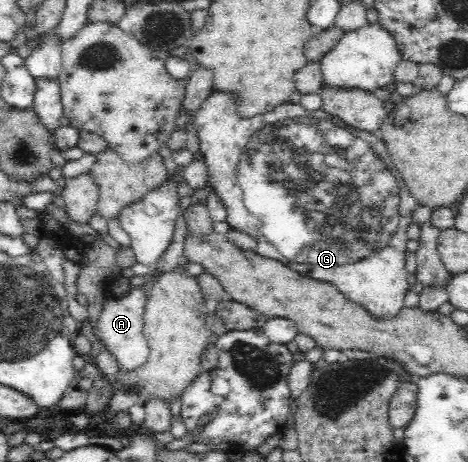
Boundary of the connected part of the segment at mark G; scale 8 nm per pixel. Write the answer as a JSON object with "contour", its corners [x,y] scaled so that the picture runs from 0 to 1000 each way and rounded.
{"contour":[[[457,195],[440,219],[423,232],[417,245],[417,266],[425,297],[425,327],[438,340],[444,359],[447,387],[442,400],[451,413],[474,435],[485,457],[485,481],[496,498],[536,509],[547,519],[545,545],[560,556],[600,565],[618,580],[671,606],[688,606],[716,617],[748,652],[771,660],[797,686],[821,693],[844,686],[863,660],[863,641],[872,630],[872,589],[868,569],[868,526],[872,526],[870,494],[885,478],[880,461],[893,439],[889,426],[876,418],[855,370],[842,359],[838,338],[829,331],[818,307],[814,281],[774,284],[737,271],[726,260],[699,251],[690,240],[662,240],[641,225],[611,221],[581,242],[543,253],[515,253],[506,245],[511,201]]]}

